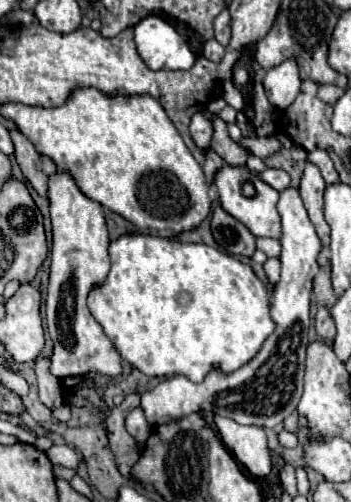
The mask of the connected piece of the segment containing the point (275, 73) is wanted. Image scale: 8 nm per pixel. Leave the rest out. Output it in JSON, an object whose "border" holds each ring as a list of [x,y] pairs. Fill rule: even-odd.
{"border":[[[289,58],[289,60],[283,60],[279,66],[265,70],[263,86],[265,86],[269,102],[275,108],[287,108],[295,100],[301,86],[297,62]]]}

